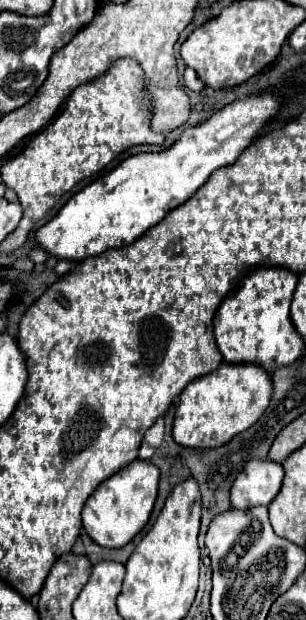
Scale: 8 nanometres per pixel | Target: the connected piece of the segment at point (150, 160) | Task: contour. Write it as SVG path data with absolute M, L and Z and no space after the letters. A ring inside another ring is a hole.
M272 94L234 100L206 122L184 128L182 136L170 148L126 158L112 172L74 194L48 224L36 230L34 240L50 256L74 262L96 256L108 248L132 244L170 210L184 204L214 170L232 164L254 140L258 130L278 112L278 104L280 98Z

